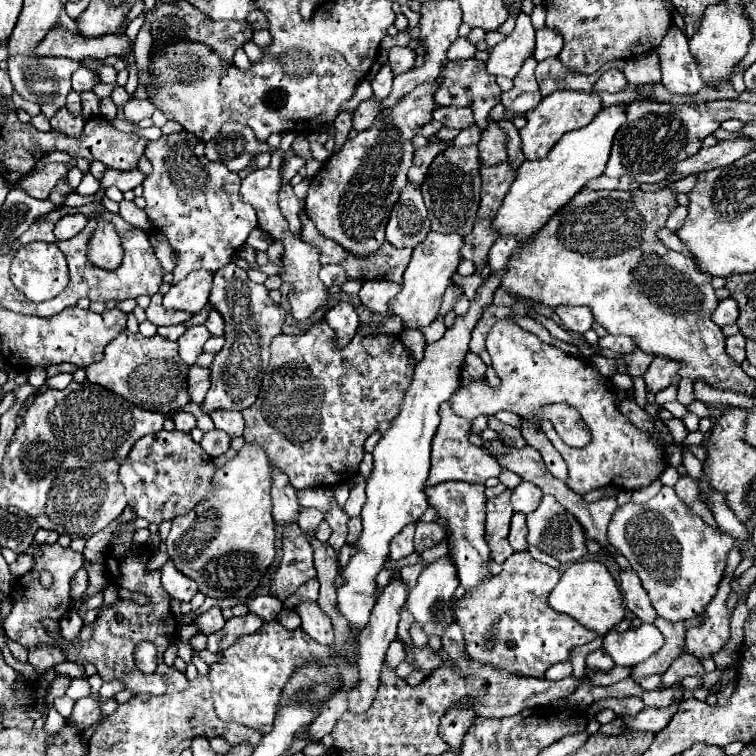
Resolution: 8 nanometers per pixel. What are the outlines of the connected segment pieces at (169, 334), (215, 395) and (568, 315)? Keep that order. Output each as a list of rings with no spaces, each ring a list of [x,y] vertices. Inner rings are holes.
[[[183,324],[161,326],[161,328],[157,328],[157,334],[159,334],[159,336],[163,336],[163,338],[167,338],[167,340],[173,340],[173,342],[175,342],[183,332],[185,332],[185,326],[183,326]]]
[[[227,264],[215,272],[209,304],[221,312],[225,320],[225,346],[215,354],[211,370],[211,388],[207,392],[205,402],[201,404],[203,412],[209,414],[215,408],[229,410],[245,410],[249,408],[259,394],[263,374],[269,362],[269,344],[275,336],[281,334],[281,326],[285,322],[285,310],[273,304],[267,296],[267,288],[263,284],[253,284],[247,278],[247,272],[237,264]],[[271,308],[273,320],[263,318],[263,310]]]
[[[559,306],[555,308],[555,314],[561,318],[561,324],[565,330],[569,332],[577,332],[583,334],[591,328],[593,324],[593,314],[587,306],[581,308],[573,308],[573,306]]]

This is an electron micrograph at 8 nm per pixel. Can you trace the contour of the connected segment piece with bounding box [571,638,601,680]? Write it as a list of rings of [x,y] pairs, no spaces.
[[[597,638],[597,640],[589,642],[589,644],[583,644],[583,646],[571,650],[571,664],[573,664],[573,676],[575,676],[575,680],[583,678],[583,674],[585,674],[585,656],[589,652],[595,652],[597,648],[601,648],[601,638]]]

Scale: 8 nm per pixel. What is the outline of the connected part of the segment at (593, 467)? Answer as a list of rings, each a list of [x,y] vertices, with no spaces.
[[[499,320],[487,334],[487,352],[491,354],[493,368],[501,380],[499,388],[491,388],[487,380],[473,381],[459,388],[451,398],[455,414],[475,420],[479,414],[497,414],[499,410],[515,412],[521,418],[533,418],[537,410],[549,404],[571,404],[585,420],[591,432],[591,442],[583,448],[567,446],[555,432],[549,420],[537,420],[537,426],[545,432],[555,450],[563,456],[569,468],[567,486],[585,494],[599,486],[613,484],[621,490],[633,491],[651,486],[667,468],[665,450],[657,444],[651,432],[637,428],[617,406],[615,392],[609,382],[593,368],[593,364],[579,356],[569,356],[561,348],[541,342],[535,334],[523,330],[517,324]]]

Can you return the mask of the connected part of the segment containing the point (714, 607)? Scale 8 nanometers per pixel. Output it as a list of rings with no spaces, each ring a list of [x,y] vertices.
[[[733,546],[731,552],[727,554],[725,576],[719,584],[719,590],[717,590],[715,598],[707,604],[705,612],[699,614],[703,618],[703,622],[699,626],[687,630],[685,650],[695,654],[697,658],[707,658],[707,656],[719,652],[721,646],[729,640],[731,610],[727,608],[727,600],[729,600],[729,592],[731,592],[731,576],[741,560],[743,560],[741,548]]]

